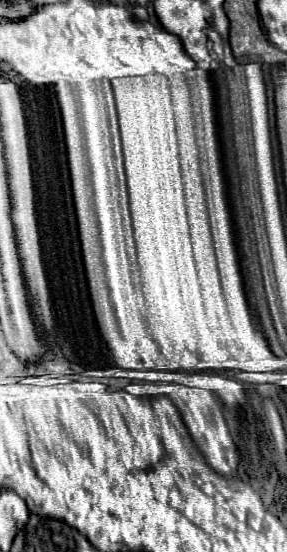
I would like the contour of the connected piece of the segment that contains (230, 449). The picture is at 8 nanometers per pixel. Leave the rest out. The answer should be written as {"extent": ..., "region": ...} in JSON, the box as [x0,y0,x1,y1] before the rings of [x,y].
{"extent":[123,384,239,476],"region":[[[129,384],[123,390],[129,394],[135,394],[135,396],[169,396],[171,402],[175,404],[175,408],[179,410],[181,420],[183,420],[191,440],[195,442],[197,450],[203,454],[205,462],[221,476],[229,476],[237,468],[237,462],[239,462],[237,448],[229,436],[221,406],[209,390],[189,388],[189,386],[181,386],[181,384]]]}

